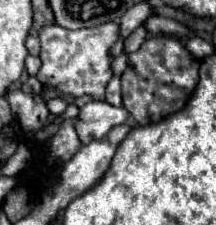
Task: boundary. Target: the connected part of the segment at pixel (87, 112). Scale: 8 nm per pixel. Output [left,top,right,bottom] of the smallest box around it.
[75,100,129,144]

